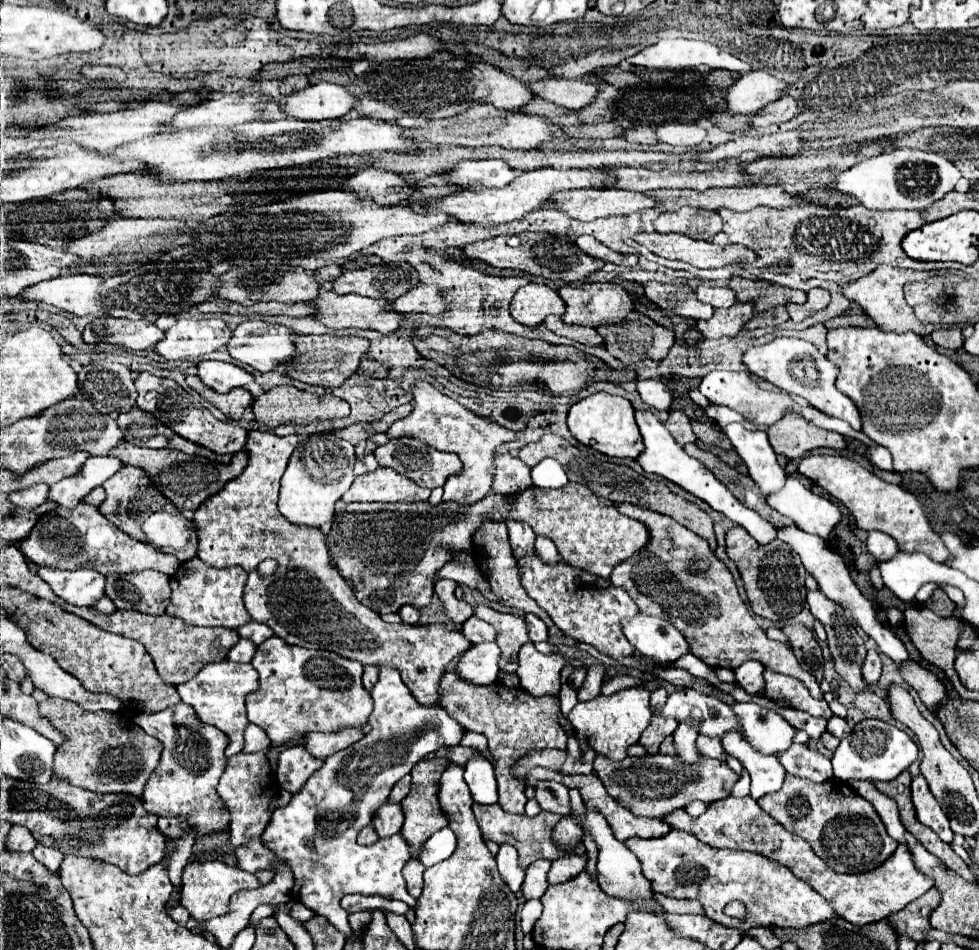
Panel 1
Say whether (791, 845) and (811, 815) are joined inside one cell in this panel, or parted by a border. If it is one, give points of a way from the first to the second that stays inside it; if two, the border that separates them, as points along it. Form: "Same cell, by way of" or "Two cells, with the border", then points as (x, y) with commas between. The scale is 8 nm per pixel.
Two cells, with the border (757, 800), (762, 811), (765, 811), (770, 817), (781, 823), (788, 831), (805, 839), (810, 844), (812, 851), (834, 871), (843, 874), (870, 871)

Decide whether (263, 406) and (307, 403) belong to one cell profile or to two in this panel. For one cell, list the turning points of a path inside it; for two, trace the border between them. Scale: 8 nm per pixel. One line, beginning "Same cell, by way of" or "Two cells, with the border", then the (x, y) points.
Same cell, by way of (285, 412)

